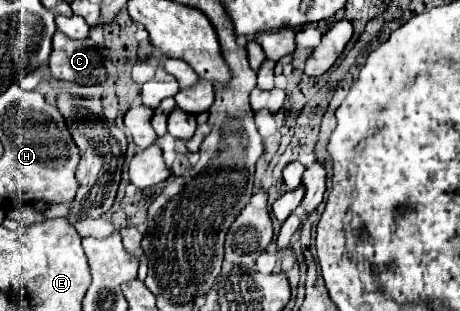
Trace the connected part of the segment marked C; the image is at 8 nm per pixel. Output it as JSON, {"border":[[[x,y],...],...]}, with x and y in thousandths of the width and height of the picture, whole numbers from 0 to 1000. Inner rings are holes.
{"border":[[[128,96],[115,116],[115,167],[107,186],[111,244],[124,257],[211,277],[233,257],[228,174],[193,122],[154,129]]]}

